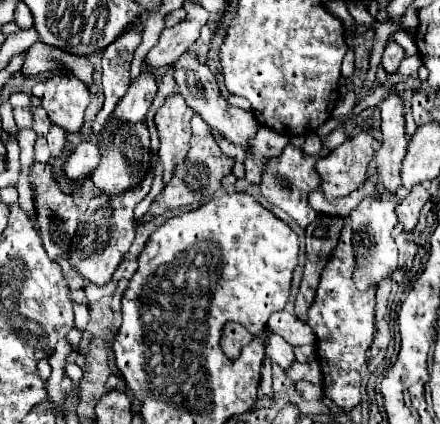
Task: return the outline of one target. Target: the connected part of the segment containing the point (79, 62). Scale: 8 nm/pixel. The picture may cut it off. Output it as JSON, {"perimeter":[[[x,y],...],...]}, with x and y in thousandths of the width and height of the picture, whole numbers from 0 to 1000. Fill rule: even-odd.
{"perimeter":[[[77,99],[55,123],[55,151],[45,175],[59,184],[73,179],[114,179],[114,175],[168,175],[191,198],[209,198],[214,156],[200,137],[177,127],[155,127],[150,118],[132,118],[100,99]]]}

